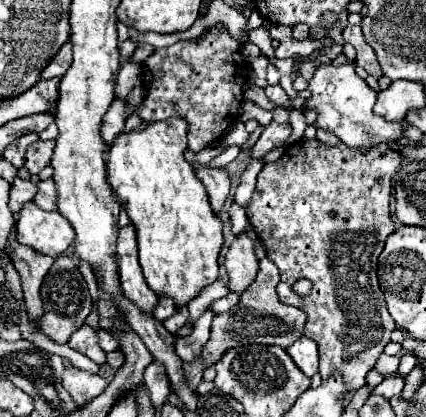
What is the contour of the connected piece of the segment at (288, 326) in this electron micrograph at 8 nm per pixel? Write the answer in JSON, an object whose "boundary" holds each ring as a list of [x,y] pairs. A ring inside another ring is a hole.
{"boundary":[[[264,257],[260,261],[260,271],[254,279],[252,285],[248,285],[248,289],[240,295],[238,305],[232,311],[226,313],[218,313],[212,319],[212,333],[208,343],[202,349],[202,365],[200,359],[194,363],[184,363],[184,371],[188,377],[188,385],[192,385],[192,389],[198,387],[198,383],[202,381],[202,369],[206,365],[214,365],[224,351],[236,347],[236,345],[248,345],[248,343],[262,343],[262,345],[280,345],[284,349],[288,349],[296,339],[300,339],[304,335],[304,325],[306,325],[306,311],[292,307],[292,305],[282,305],[282,301],[276,295],[276,285],[278,285],[278,269],[276,265]]]}

